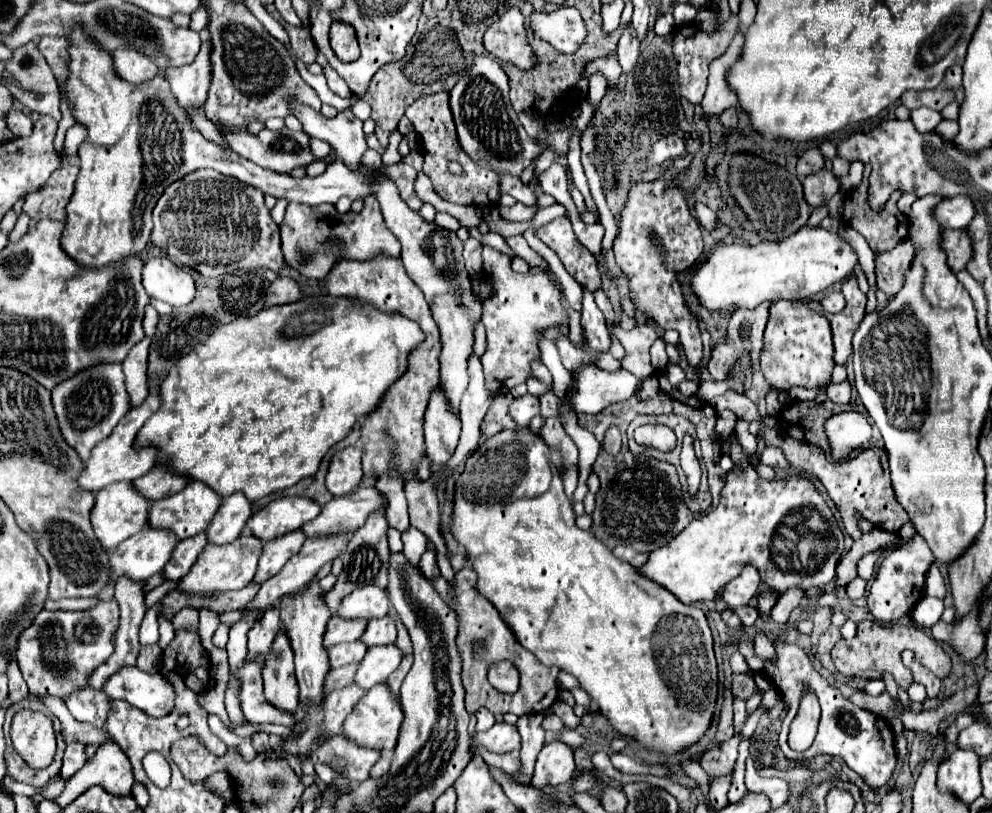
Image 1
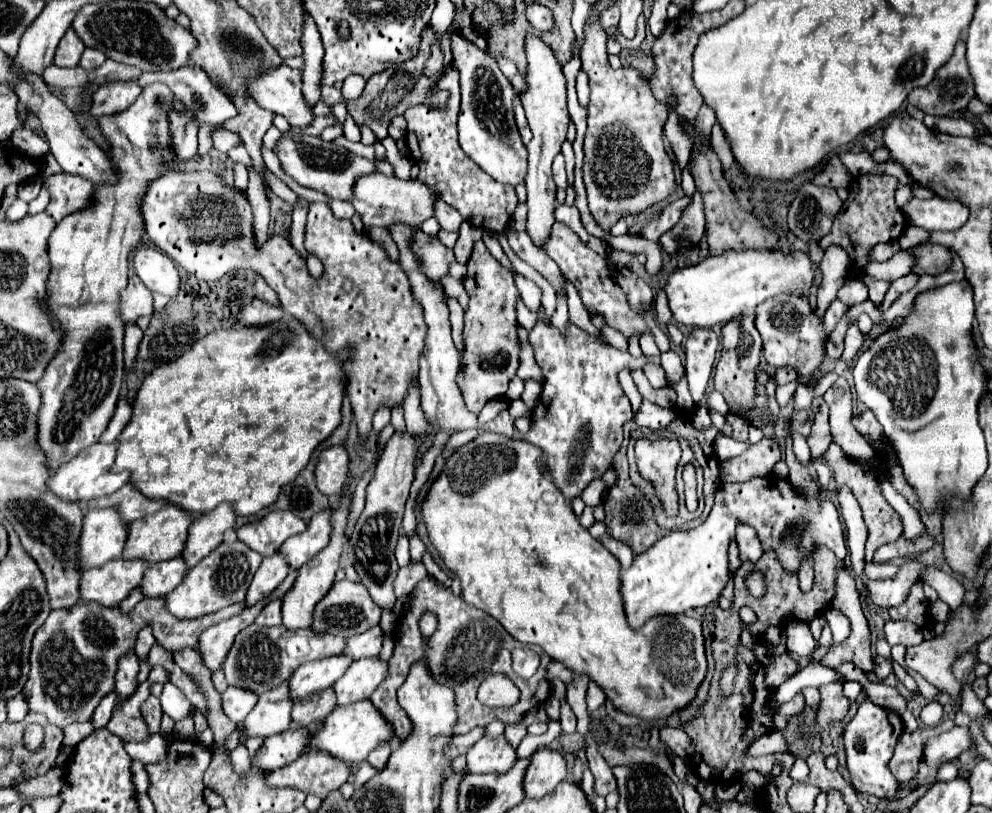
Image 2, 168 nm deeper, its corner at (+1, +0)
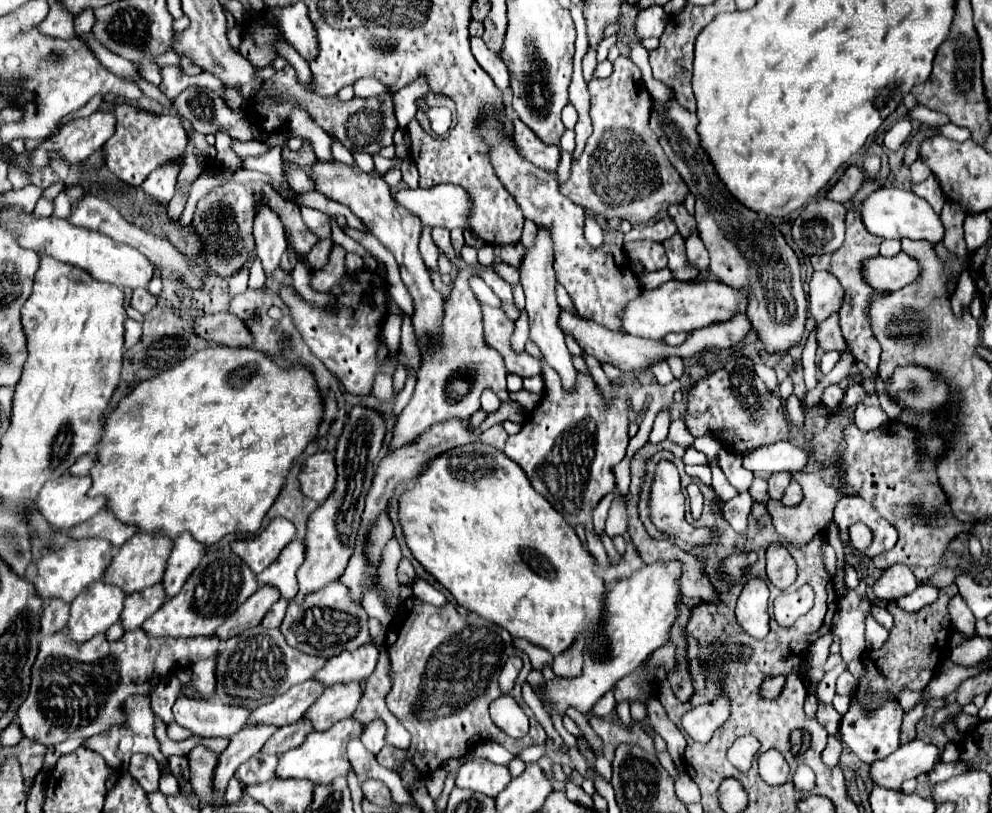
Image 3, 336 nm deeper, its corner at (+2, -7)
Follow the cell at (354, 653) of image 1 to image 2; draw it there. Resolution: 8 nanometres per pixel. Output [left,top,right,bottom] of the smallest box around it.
[289,654,353,700]

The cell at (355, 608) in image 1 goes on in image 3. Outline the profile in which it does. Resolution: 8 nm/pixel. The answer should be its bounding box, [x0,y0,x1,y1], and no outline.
[280,581,370,659]

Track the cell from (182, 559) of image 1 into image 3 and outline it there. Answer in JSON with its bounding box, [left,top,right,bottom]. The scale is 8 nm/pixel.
[120,585,166,631]

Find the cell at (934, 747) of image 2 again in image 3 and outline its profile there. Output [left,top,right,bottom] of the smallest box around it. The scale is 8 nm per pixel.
[870,741,940,791]

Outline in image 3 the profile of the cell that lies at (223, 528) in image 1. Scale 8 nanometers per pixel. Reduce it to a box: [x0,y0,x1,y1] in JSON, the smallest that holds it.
[162,535,206,599]

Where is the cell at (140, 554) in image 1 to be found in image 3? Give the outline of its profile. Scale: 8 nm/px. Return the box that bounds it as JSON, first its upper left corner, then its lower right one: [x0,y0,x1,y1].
[66,581,124,643]

